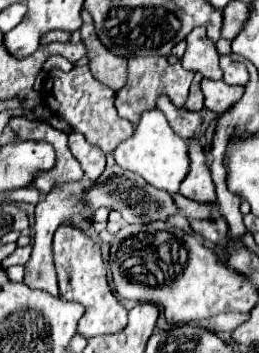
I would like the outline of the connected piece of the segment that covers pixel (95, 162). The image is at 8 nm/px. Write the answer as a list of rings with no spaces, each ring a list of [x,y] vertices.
[[[70,133],[68,145],[70,145],[72,155],[80,161],[86,177],[92,179],[92,181],[96,181],[96,179],[102,175],[104,167],[106,167],[106,157],[104,157],[104,153],[100,151],[100,147],[90,145],[90,143],[84,139],[84,135],[80,135],[80,133]]]

